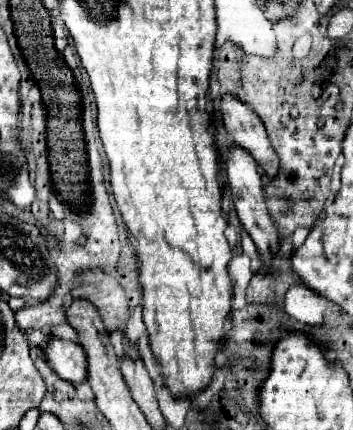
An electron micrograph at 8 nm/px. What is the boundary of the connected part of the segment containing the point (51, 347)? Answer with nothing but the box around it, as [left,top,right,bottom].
[44,338,86,382]

